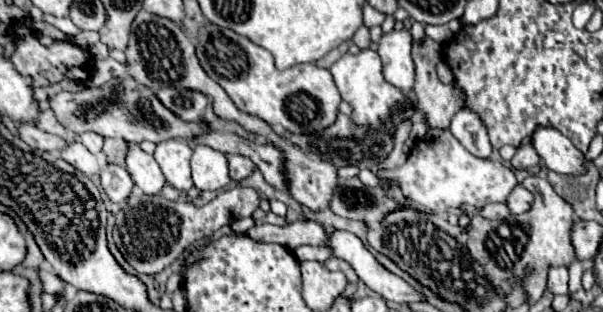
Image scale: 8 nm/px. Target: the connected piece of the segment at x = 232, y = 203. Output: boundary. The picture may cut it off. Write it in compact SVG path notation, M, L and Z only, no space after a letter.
M250 187L224 189L210 203L196 207L192 203L176 203L158 195L132 195L116 215L114 241L126 261L138 273L160 273L176 261L196 239L210 237L216 229L232 219L250 217L260 205L260 197Z

